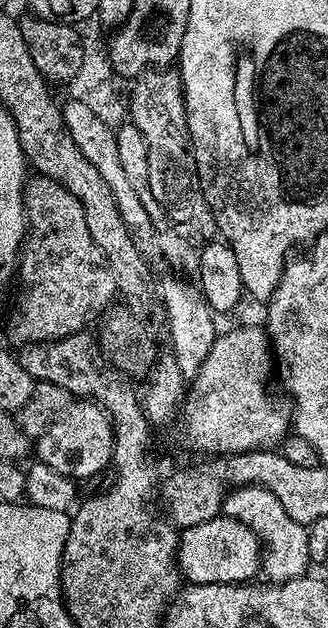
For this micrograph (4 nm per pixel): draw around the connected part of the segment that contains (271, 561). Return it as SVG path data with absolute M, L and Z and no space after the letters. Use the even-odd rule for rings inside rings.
M252 484L242 485L228 495L223 503L223 510L228 517L237 518L246 522L256 531L262 543L266 544L277 554L266 553L262 559L263 574L266 574L270 583L286 582L294 576L306 573L309 564L309 534L302 523L296 522L287 512L281 500L276 498L267 488ZM287 552L287 554L283 554ZM281 553L281 554L279 554Z

